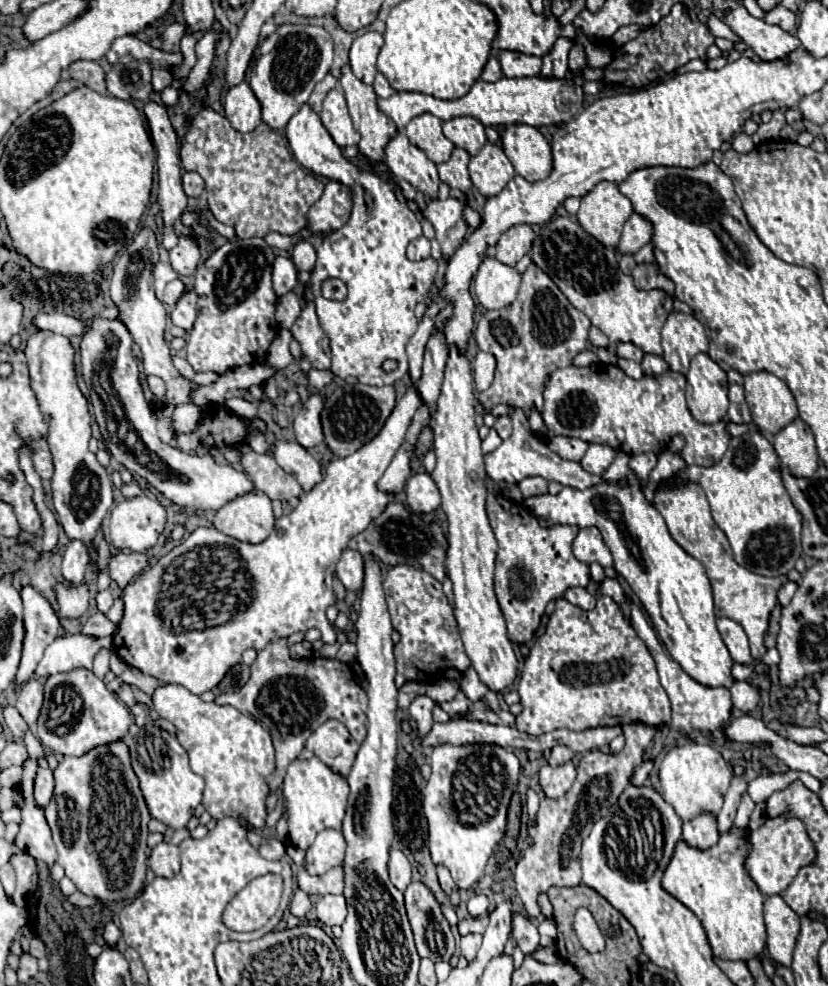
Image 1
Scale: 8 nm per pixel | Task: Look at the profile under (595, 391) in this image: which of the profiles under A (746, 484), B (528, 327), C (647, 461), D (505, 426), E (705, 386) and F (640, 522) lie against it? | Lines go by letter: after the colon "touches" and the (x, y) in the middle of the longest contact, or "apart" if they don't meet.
A: touches (714, 463)
B: touches (543, 398)
C: touches (645, 451)
D: apart
E: touches (689, 408)
F: touches (624, 451)

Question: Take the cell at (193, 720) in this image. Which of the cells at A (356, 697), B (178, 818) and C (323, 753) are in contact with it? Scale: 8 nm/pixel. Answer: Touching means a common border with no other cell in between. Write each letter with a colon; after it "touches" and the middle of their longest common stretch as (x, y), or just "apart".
A: touches (271, 741)
B: touches (191, 768)
C: apart

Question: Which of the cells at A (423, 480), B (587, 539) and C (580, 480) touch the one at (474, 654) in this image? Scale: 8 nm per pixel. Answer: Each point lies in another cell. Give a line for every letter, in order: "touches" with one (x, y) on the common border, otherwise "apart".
A: touches (438, 488)
B: apart
C: touches (484, 466)

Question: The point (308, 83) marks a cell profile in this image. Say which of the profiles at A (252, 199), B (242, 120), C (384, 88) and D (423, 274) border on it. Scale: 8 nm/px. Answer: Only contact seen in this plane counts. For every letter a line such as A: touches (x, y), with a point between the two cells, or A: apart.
A: touches (271, 127)
B: touches (257, 99)
C: apart
D: touches (292, 115)

